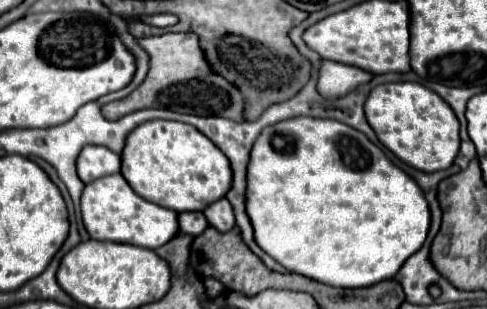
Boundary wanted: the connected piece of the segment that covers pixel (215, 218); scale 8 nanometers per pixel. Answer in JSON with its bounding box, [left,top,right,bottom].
[203,199,235,231]

